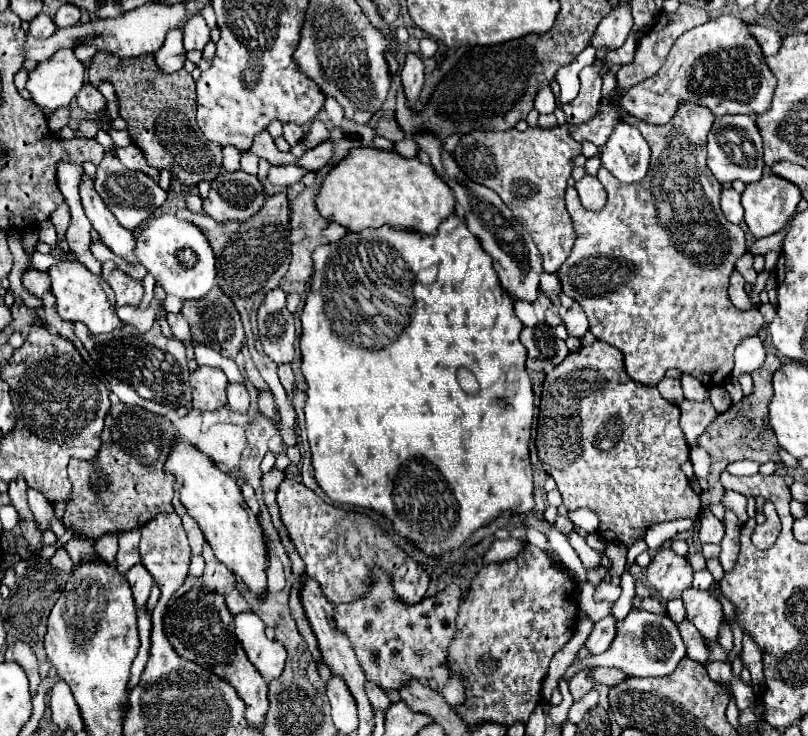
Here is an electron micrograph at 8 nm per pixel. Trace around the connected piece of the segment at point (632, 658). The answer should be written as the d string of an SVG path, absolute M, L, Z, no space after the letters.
M631 610L627 618L619 620L619 632L611 648L599 656L589 656L569 666L569 670L565 672L565 680L569 680L575 672L579 672L579 668L585 666L611 666L627 672L629 676L667 676L677 668L683 656L685 656L685 644L679 636L677 626L671 622L667 614Z

